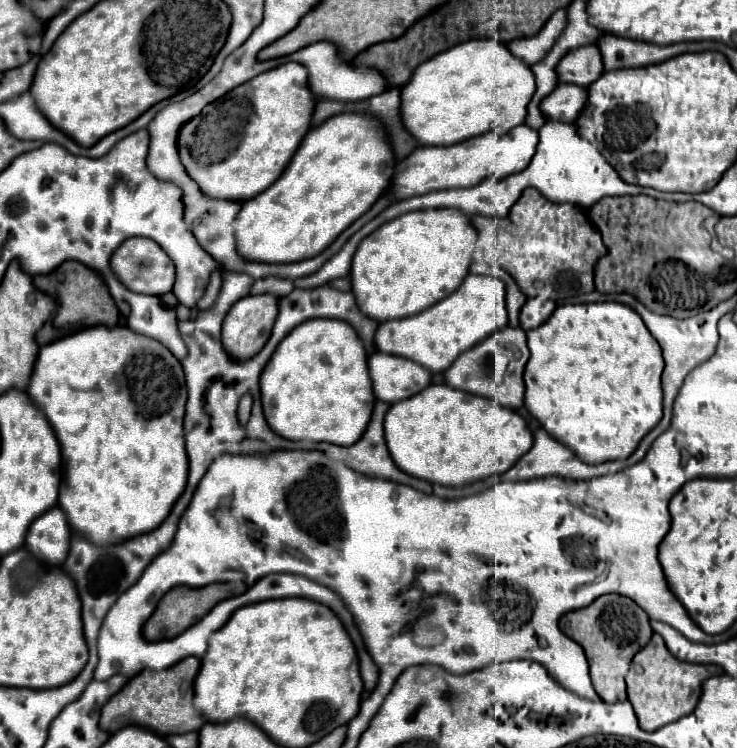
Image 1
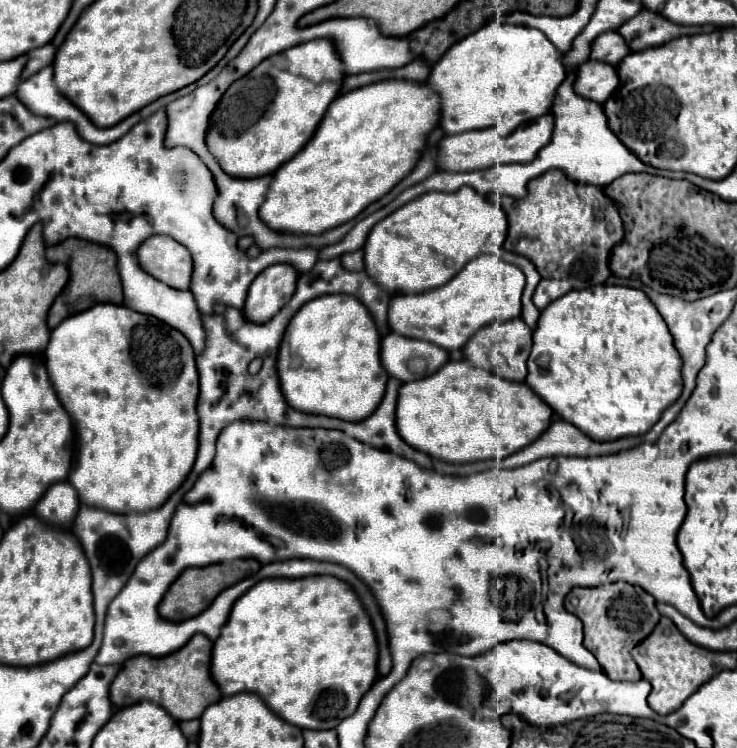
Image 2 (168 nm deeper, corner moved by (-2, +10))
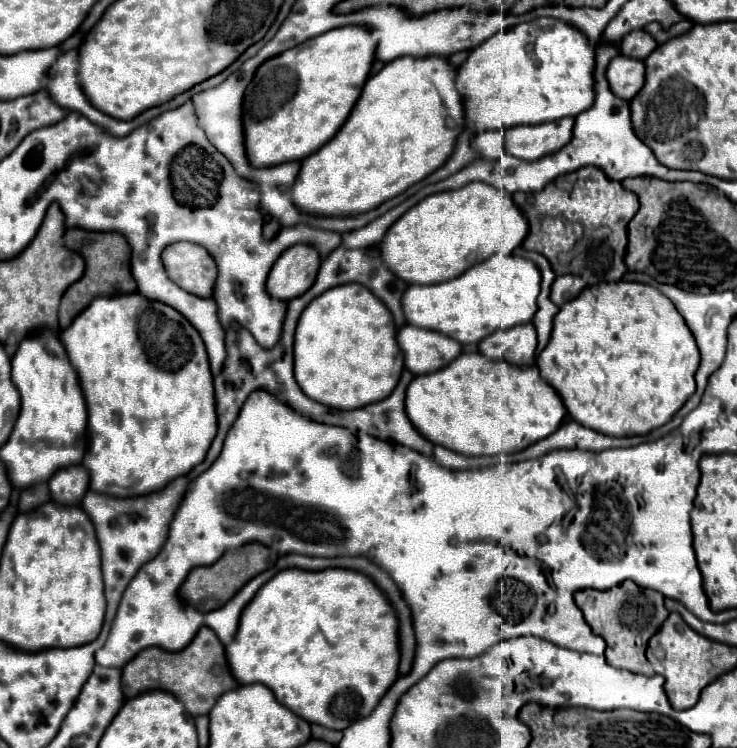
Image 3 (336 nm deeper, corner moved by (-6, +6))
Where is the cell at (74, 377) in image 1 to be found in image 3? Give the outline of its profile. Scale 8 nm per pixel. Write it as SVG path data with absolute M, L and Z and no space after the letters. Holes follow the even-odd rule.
M131 292L131 294L119 294L119 296L101 296L95 298L75 320L73 324L63 330L63 344L67 348L67 354L75 366L75 370L79 372L79 380L81 380L81 388L85 394L85 402L87 402L87 412L89 412L89 434L91 434L91 444L89 444L89 452L83 458L83 466L89 470L91 476L91 490L95 492L105 492L117 498L125 498L125 496L141 496L141 494L149 494L149 492L157 492L163 486L167 486L171 480L175 480L177 476L187 474L193 466L197 466L209 446L211 440L217 434L217 408L215 408L215 388L213 388L213 376L211 376L211 368L209 368L209 358L205 352L205 344L199 336L199 332L193 328L193 324L175 308L159 302L159 300L149 300L139 292Z

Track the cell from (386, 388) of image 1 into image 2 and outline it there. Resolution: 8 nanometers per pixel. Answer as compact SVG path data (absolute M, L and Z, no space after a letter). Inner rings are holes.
M387 334L381 340L381 364L385 372L399 382L413 382L435 374L447 362L447 352L423 340L407 340L399 334Z

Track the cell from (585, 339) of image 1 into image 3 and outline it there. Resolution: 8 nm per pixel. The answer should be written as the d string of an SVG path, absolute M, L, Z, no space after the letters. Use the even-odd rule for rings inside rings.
M607 282L607 284L595 284L595 286L587 286L575 300L569 300L567 304L563 304L553 320L553 334L551 340L547 344L547 348L539 354L537 358L537 366L543 374L543 378L553 384L553 388L559 392L559 396L563 398L569 414L581 422L587 428L599 430L603 434L609 436L635 436L635 434L649 434L651 430L667 424L673 414L687 402L687 398L695 392L695 372L699 366L701 354L695 342L695 336L691 330L687 330L687 324L683 320L683 316L677 312L677 308L673 306L673 302L661 294L657 288L649 286L649 284L641 284L641 282Z

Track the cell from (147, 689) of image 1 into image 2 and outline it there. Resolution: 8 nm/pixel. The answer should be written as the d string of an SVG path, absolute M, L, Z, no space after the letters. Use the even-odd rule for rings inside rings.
M195 634L179 652L169 656L151 658L151 656L135 656L127 660L111 684L111 702L115 708L125 708L137 702L153 702L161 704L177 722L195 720L203 714L203 710L221 700L221 692L211 680L211 646L213 642L203 634Z

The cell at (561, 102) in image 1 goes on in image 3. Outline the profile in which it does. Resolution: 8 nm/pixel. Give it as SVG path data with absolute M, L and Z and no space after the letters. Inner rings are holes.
M617 56L611 60L607 78L611 82L611 90L625 100L631 100L639 88L643 88L645 80L645 62L629 56Z

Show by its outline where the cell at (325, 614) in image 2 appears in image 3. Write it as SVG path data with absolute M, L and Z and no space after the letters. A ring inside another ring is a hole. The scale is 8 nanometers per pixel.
M285 568L277 572L243 610L237 636L225 650L231 672L239 678L239 684L261 682L273 690L283 706L303 720L333 730L345 730L353 722L369 716L397 680L399 620L381 588L361 572L345 568L319 572Z

